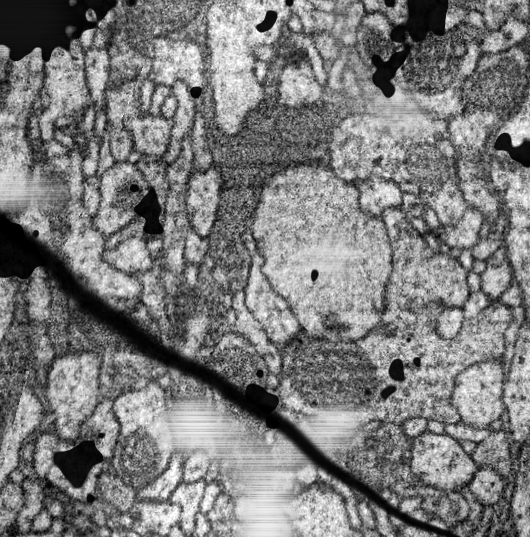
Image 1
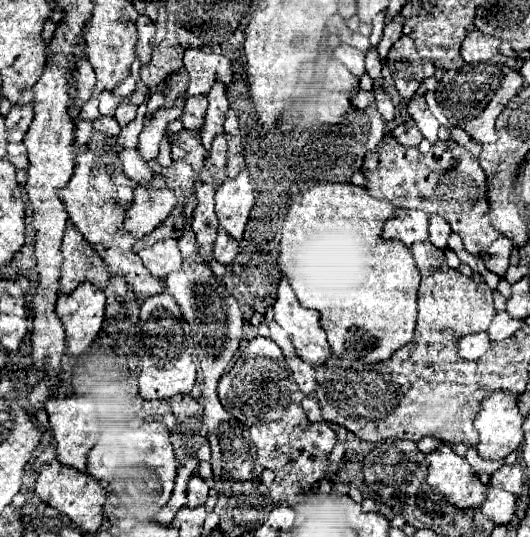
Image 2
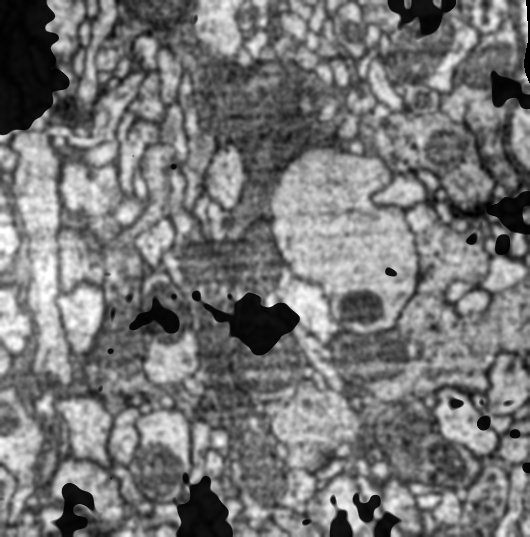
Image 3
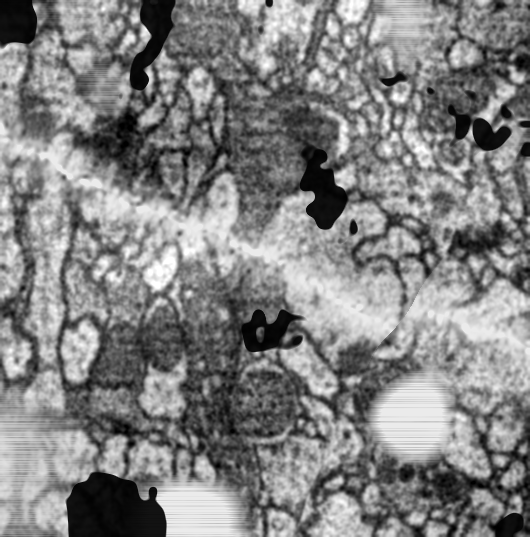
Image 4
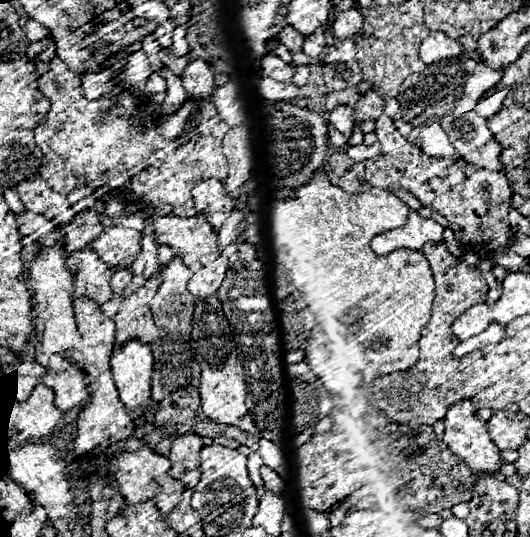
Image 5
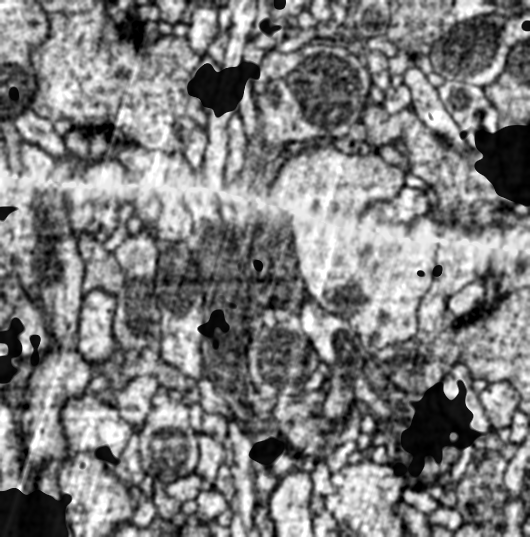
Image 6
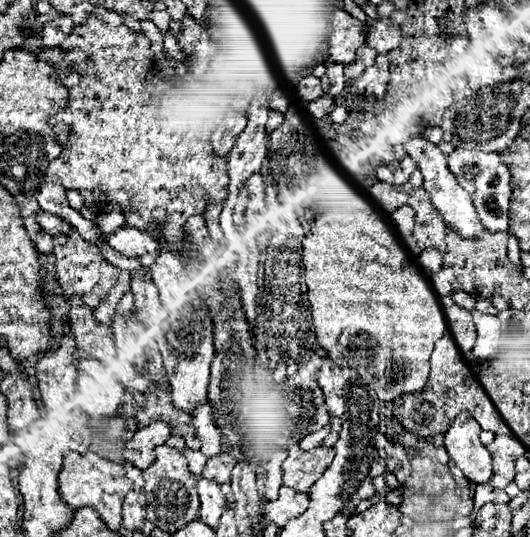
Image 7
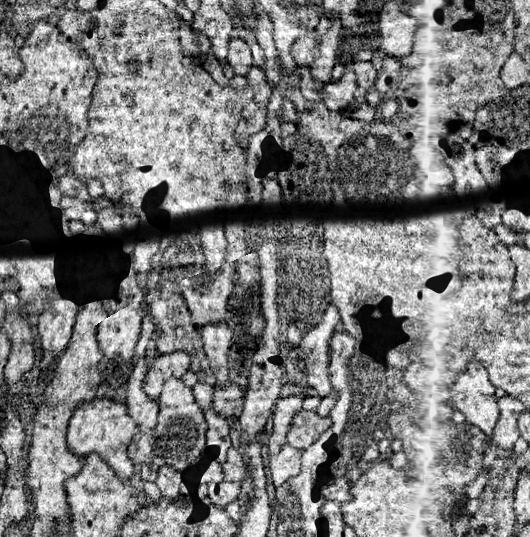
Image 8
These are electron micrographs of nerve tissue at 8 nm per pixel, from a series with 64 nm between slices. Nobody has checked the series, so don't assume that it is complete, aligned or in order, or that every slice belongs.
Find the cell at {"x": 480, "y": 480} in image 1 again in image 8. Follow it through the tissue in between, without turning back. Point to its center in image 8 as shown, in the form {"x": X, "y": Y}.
{"x": 529, "y": 426}

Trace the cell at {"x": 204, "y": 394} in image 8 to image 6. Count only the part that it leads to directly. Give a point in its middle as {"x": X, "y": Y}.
{"x": 196, "y": 412}

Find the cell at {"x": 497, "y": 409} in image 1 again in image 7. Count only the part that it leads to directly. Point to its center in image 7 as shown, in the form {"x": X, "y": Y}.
{"x": 504, "y": 450}

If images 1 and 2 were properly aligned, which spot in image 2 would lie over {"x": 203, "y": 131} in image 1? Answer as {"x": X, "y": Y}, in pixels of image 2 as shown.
{"x": 237, "y": 145}

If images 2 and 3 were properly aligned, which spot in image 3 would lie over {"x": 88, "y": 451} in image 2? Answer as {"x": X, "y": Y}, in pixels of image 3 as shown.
{"x": 103, "y": 442}

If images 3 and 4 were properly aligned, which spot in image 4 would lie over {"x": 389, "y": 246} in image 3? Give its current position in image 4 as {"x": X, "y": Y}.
{"x": 374, "y": 297}

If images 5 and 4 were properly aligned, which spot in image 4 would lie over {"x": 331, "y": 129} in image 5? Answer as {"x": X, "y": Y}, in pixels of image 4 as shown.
{"x": 362, "y": 124}

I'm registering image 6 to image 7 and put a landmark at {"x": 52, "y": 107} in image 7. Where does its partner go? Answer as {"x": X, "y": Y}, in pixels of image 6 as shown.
{"x": 37, "y": 43}

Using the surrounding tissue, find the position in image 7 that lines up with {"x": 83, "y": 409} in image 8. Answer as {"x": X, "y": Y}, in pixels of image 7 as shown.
{"x": 70, "y": 469}

